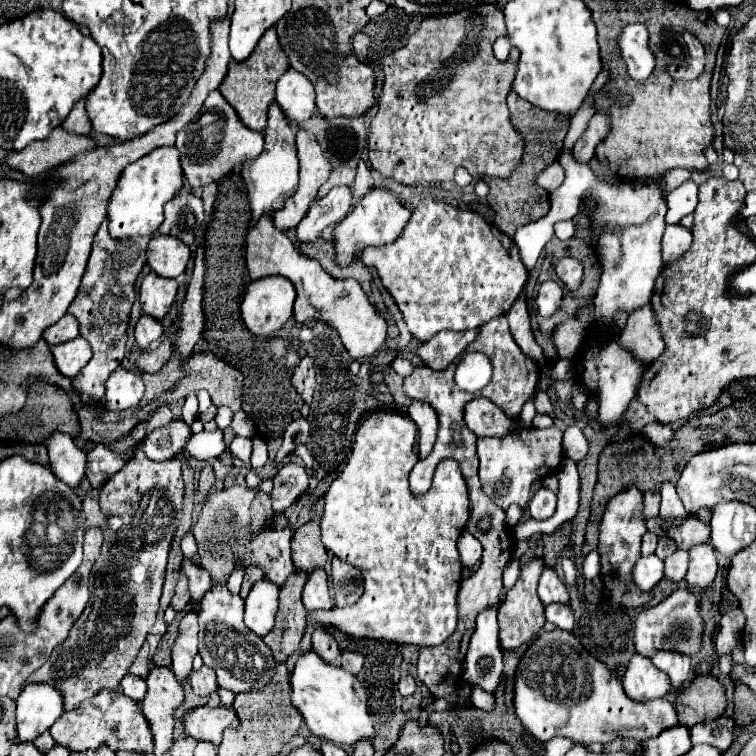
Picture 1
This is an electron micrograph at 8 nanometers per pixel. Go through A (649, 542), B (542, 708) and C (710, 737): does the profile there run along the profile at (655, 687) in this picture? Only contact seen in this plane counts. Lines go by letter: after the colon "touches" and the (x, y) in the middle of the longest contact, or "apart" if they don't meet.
A: apart
B: touches (634, 700)
C: apart

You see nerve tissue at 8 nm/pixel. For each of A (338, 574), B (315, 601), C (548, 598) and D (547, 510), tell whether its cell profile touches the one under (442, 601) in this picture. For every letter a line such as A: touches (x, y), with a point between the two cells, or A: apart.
A: touches (361, 574)
B: touches (320, 610)
C: apart
D: apart

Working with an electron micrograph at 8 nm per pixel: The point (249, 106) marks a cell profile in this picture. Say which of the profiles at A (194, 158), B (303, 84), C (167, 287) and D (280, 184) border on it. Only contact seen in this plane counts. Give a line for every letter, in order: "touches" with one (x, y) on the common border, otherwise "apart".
A: touches (237, 113)
B: touches (277, 81)
C: apart
D: touches (267, 117)

